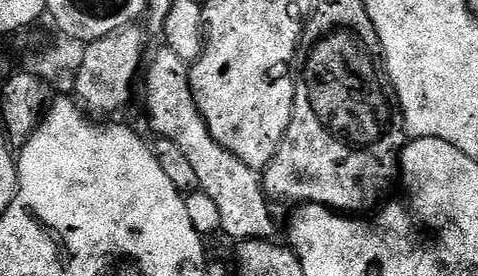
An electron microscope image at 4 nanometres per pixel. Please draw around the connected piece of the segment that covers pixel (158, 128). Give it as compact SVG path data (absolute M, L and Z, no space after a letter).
M166 45L160 46L160 51L155 56L150 56L149 62L145 67L145 75L147 71L147 119L151 122L154 133L160 139L168 139L174 141L178 147L185 153L185 157L193 165L193 169L197 172L197 181L199 182L198 190L209 193L209 197L213 197L213 202L217 204L217 210L221 213L221 231L225 236L235 239L234 241L242 241L245 239L271 239L275 231L275 219L271 216L272 204L269 202L267 192L263 190L263 180L260 172L249 169L249 165L245 165L245 161L237 161L237 157L233 157L233 153L226 151L221 145L217 145L217 141L213 141L213 137L209 133L209 129L205 125L205 121L201 117L201 113L197 109L197 101L193 101L193 89L191 88L191 68L181 57L177 57L177 53L173 53L173 49L169 49Z

